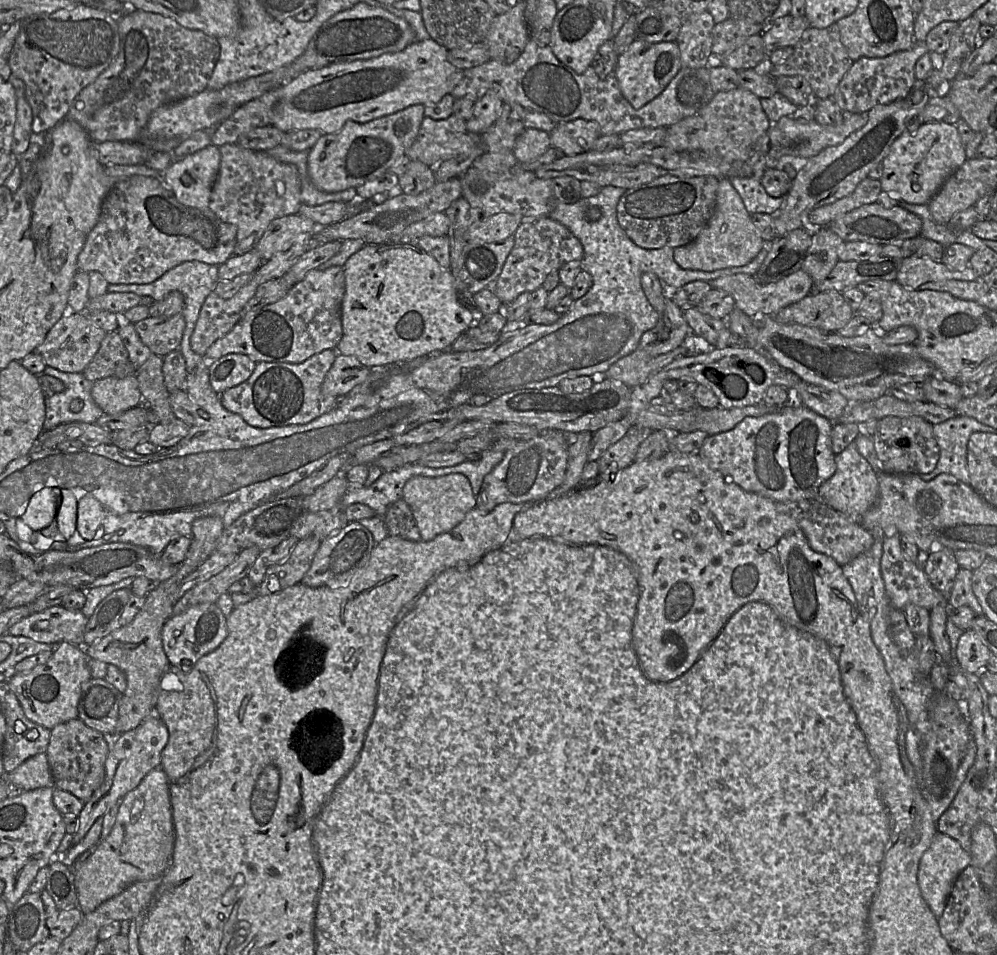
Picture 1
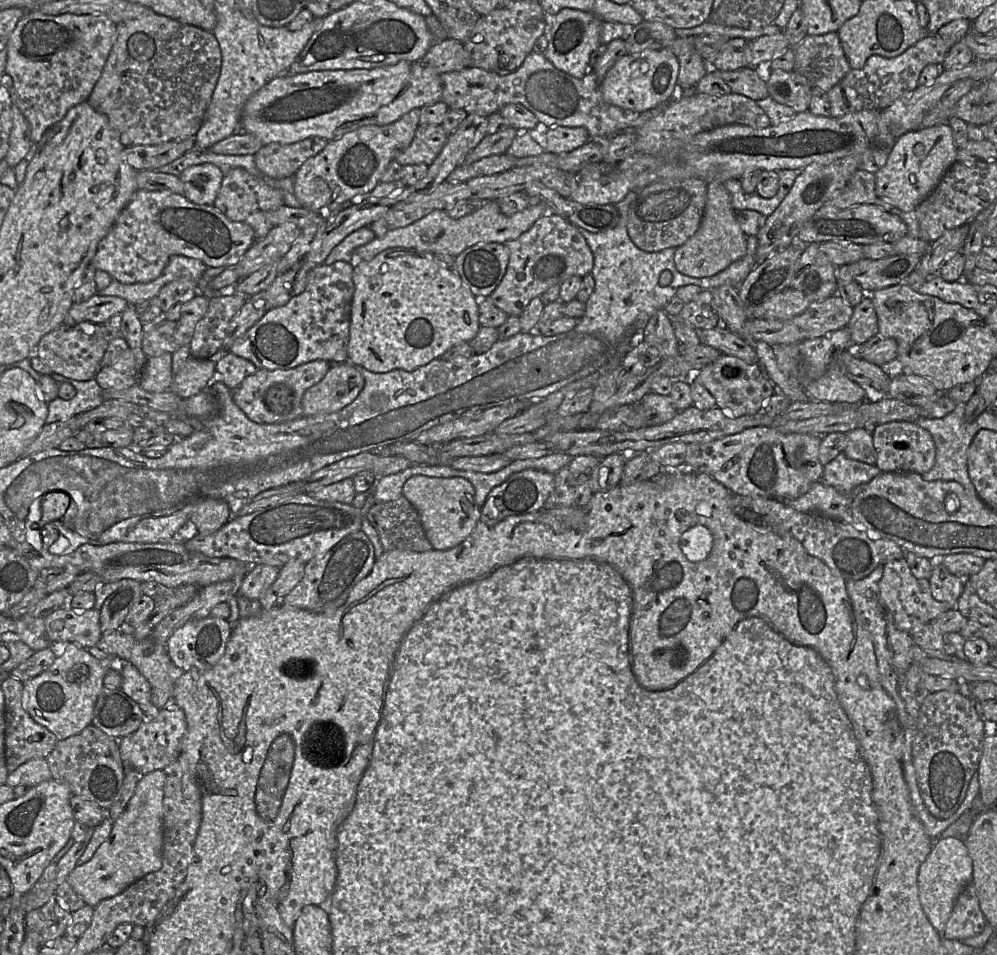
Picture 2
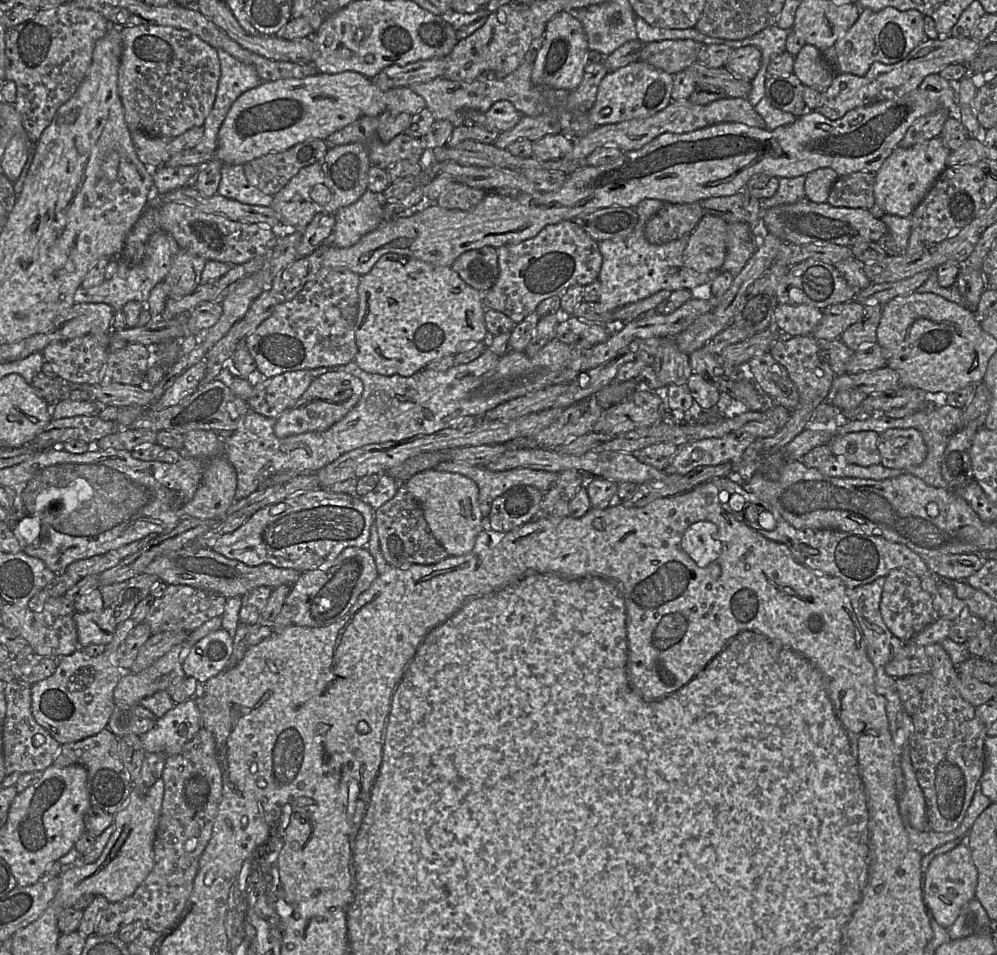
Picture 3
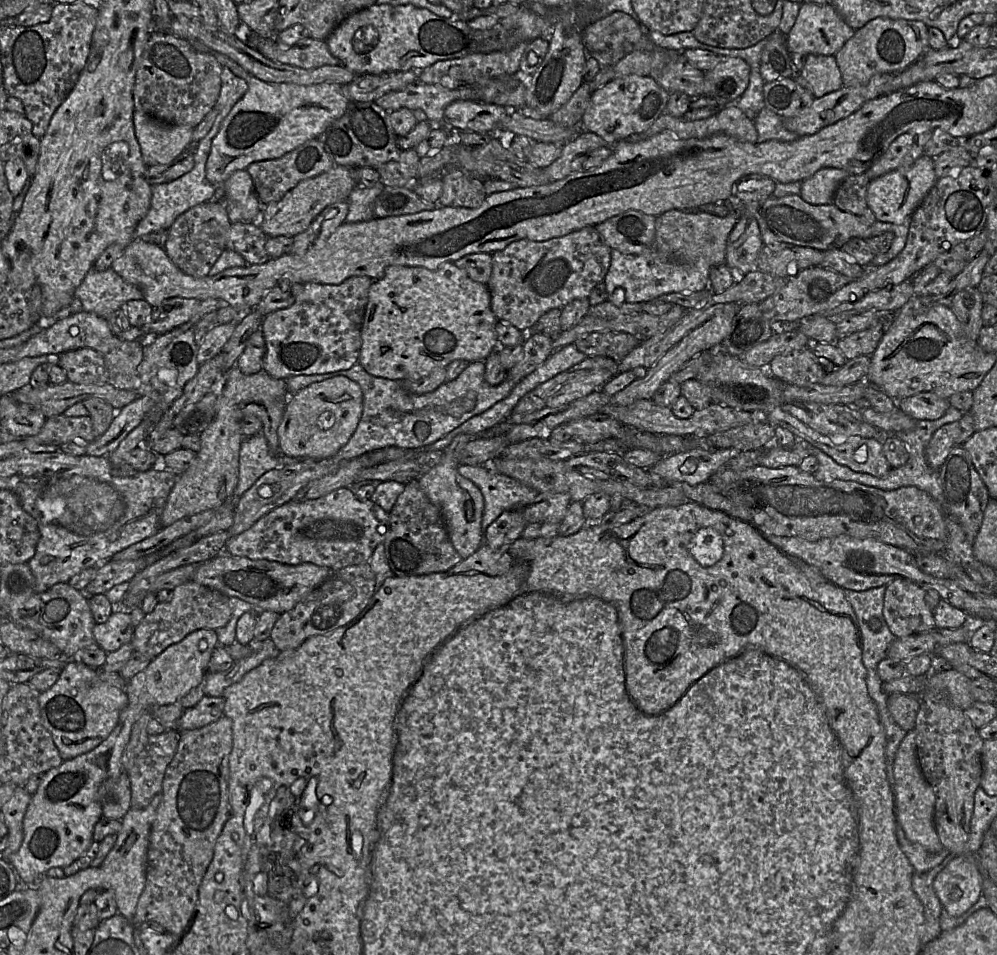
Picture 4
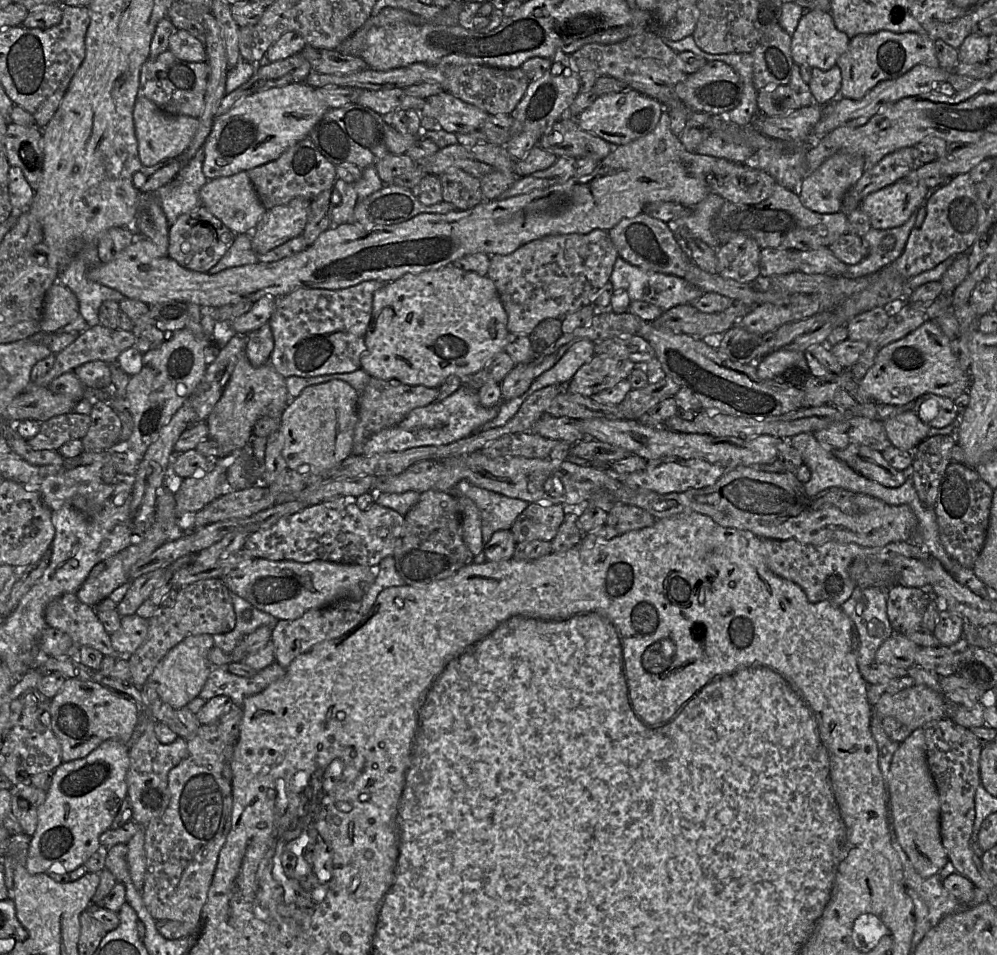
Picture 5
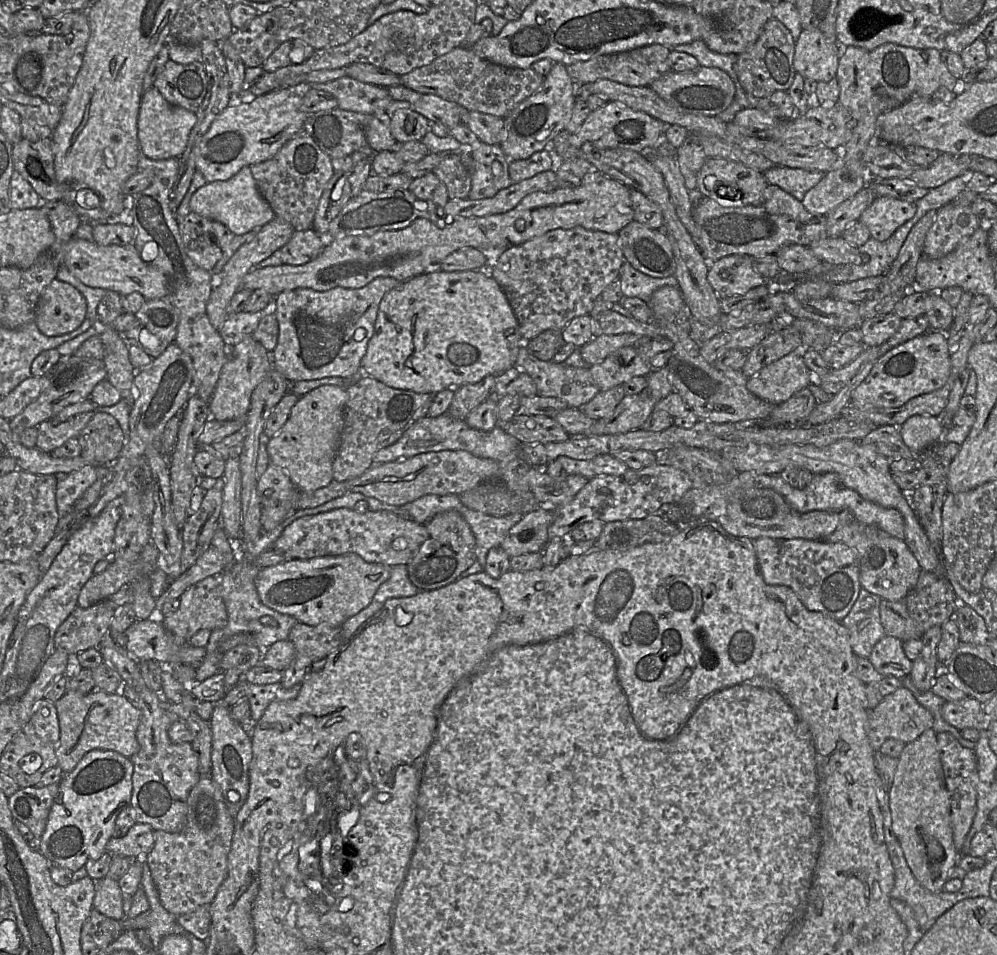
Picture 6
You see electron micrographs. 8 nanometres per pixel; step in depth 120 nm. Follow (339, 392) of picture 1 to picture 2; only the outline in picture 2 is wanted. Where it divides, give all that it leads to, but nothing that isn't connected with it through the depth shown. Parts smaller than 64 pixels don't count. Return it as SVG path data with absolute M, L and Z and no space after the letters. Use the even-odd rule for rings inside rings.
M335 363L302 397L303 416L331 413L351 403L364 387L364 376L352 365Z

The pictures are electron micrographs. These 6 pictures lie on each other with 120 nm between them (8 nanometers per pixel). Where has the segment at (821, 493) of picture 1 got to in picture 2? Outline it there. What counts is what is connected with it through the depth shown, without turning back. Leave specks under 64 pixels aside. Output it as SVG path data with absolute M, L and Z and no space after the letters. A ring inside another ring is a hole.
M841 452L824 465L820 481L845 493L860 484L869 482L881 472L876 465L848 458L844 452Z

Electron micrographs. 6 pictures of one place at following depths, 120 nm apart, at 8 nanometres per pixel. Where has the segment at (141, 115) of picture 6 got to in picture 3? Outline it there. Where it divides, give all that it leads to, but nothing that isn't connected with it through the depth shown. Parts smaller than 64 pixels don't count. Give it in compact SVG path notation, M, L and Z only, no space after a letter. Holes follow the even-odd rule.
M141 131L130 132L138 158L151 170L165 165L170 155L167 145L170 138L151 137Z

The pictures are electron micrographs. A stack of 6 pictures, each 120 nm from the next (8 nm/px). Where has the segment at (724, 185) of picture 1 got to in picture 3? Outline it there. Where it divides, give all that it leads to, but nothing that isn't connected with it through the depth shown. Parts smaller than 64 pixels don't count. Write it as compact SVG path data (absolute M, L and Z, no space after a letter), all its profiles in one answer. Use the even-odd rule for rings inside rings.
M704 213L689 235L682 257L684 266L698 273L719 269L726 257L727 227L719 215Z

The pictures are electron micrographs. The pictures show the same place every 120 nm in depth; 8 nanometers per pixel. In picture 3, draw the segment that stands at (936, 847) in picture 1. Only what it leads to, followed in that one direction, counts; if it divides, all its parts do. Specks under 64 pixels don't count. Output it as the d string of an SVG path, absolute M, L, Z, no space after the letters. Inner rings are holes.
M961 842L949 852L936 856L924 874L924 902L929 915L942 927L954 924L962 907L976 898L978 871L973 863L968 845Z

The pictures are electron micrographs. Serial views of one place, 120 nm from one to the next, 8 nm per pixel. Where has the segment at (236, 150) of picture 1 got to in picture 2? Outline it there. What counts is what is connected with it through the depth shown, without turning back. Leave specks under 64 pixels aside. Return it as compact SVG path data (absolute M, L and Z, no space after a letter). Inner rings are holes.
M234 168L223 176L213 205L230 220L248 224L253 229L256 240L259 240L275 227L267 220L267 213L285 204L284 195L280 189L271 187L263 179L243 168Z

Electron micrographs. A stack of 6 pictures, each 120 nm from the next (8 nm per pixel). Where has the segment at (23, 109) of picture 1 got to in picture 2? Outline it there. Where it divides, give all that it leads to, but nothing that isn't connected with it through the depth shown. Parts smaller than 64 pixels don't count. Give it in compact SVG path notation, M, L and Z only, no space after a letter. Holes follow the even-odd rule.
M15 103L11 104L13 126L9 137L9 147L4 160L14 168L25 158L33 142L31 141L30 124Z

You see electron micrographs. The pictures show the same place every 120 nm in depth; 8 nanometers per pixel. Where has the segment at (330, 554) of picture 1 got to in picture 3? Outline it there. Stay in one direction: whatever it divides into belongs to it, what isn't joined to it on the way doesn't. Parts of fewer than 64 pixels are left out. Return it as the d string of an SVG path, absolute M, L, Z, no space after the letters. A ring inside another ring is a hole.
M347 547L325 567L302 572L272 623L273 633L290 626L324 627L341 620L378 576L367 547Z

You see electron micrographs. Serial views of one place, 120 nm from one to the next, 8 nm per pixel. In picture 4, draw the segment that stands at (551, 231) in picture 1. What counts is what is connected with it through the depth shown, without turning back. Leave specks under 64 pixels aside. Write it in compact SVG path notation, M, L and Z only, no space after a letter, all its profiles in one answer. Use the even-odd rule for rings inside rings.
M587 226L564 236L552 238L545 241L531 241L527 239L520 239L510 243L505 249L494 252L492 254L492 273L487 286L491 295L491 309L493 313L498 318L498 320L509 322L522 332L531 332L536 321L547 311L555 308L562 309L565 305L575 299L589 298L592 289L598 283L604 281L604 278L611 264L611 250L612 249L606 244L605 240L594 226Z

